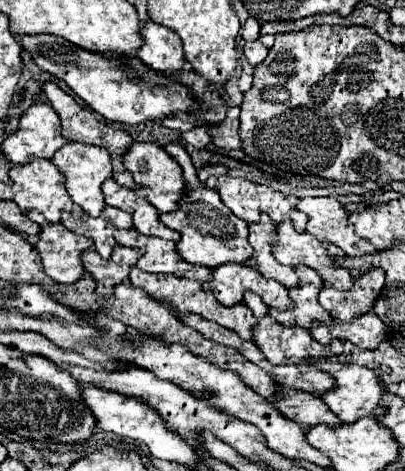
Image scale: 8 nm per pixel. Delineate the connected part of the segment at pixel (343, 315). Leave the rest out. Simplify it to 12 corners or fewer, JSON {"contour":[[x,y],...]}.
{"contour":[[370,267],[352,289],[324,283],[318,299],[334,319],[372,311],[384,271]]}

